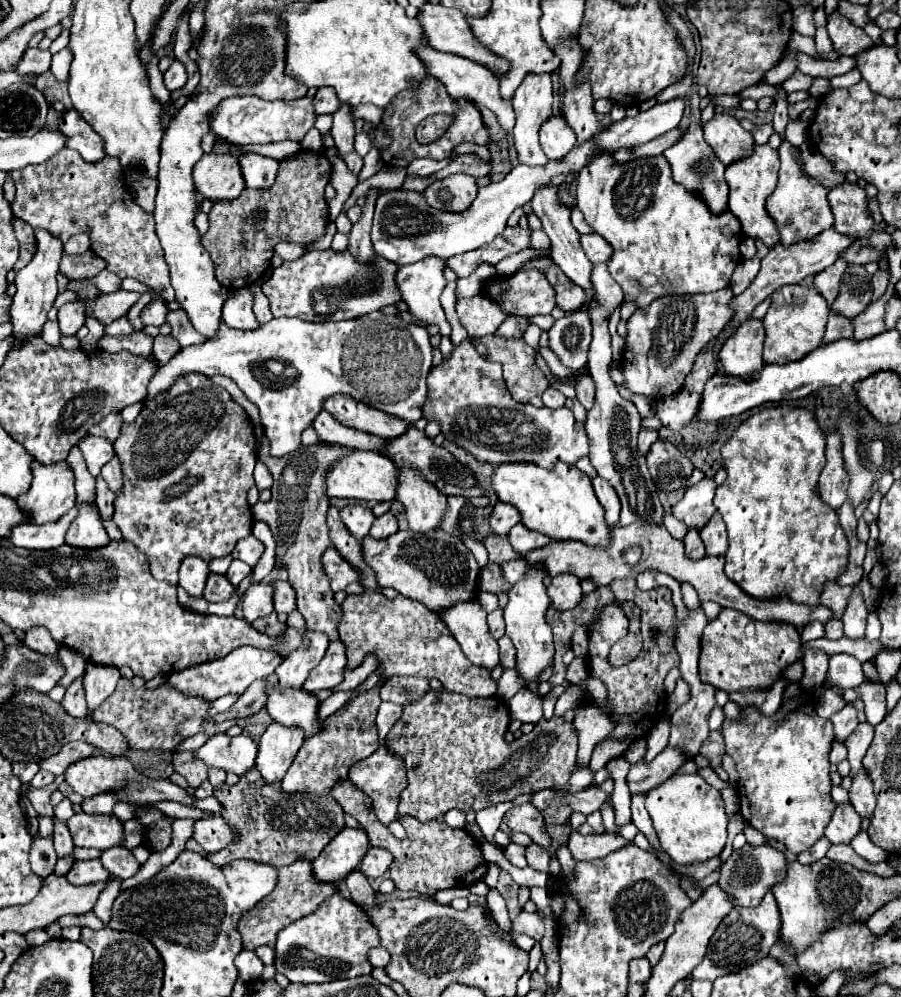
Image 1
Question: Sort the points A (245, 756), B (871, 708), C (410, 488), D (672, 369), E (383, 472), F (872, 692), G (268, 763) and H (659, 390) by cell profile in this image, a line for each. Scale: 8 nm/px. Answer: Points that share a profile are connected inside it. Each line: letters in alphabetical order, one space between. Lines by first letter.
A
B F
C
D H
E
G

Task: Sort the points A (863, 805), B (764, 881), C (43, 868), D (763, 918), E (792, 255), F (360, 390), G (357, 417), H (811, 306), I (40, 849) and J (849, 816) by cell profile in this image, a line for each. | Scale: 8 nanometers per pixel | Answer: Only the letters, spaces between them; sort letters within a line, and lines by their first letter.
A
B
C I
D
E
F
G
H
J

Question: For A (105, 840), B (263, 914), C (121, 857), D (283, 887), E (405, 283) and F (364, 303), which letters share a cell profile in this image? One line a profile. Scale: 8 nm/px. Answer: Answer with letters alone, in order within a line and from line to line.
A
B D
C
E
F

